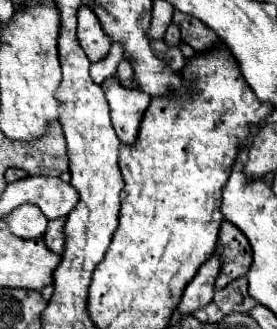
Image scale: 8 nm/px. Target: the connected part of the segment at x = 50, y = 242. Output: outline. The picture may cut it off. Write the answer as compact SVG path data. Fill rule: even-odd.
M56 218L56 220L50 220L48 222L48 230L44 234L44 240L46 240L46 246L56 252L56 254L62 254L62 248L64 248L64 222L66 218Z

